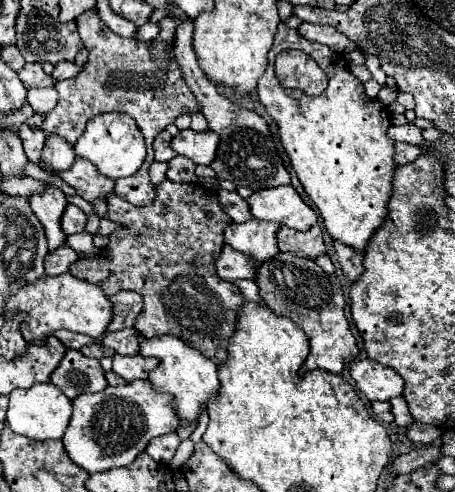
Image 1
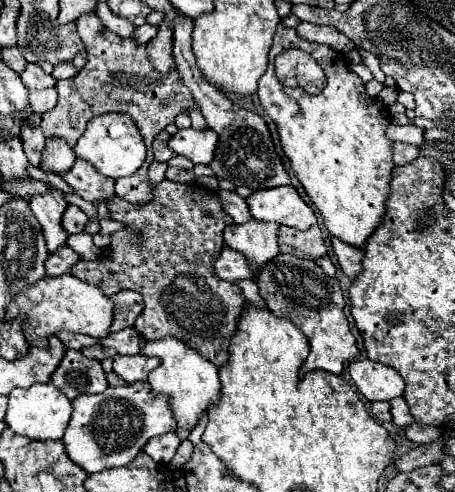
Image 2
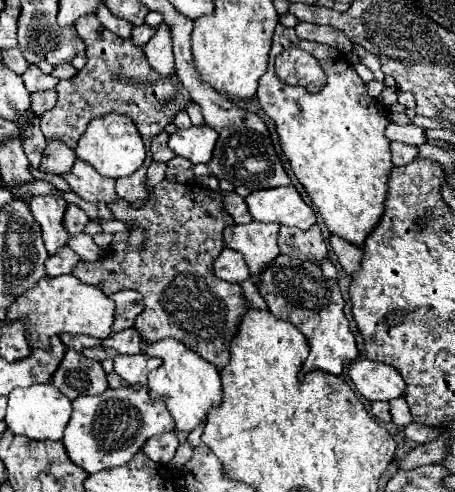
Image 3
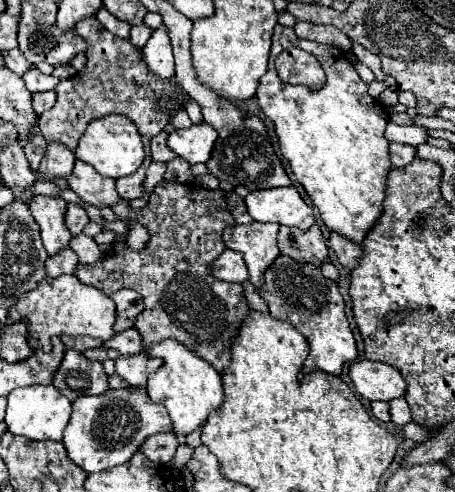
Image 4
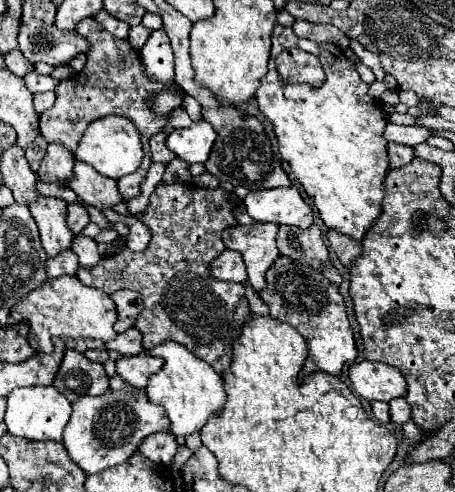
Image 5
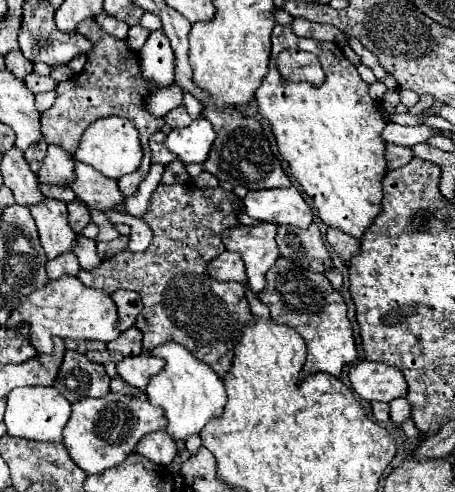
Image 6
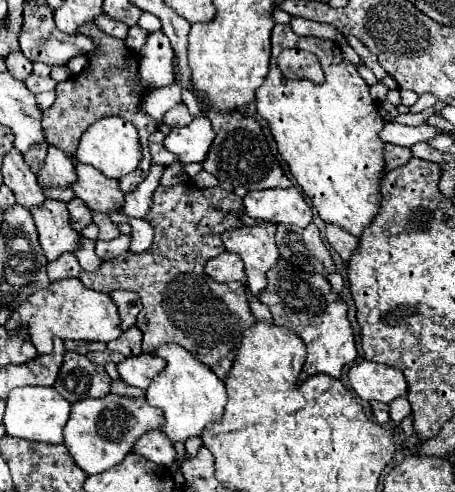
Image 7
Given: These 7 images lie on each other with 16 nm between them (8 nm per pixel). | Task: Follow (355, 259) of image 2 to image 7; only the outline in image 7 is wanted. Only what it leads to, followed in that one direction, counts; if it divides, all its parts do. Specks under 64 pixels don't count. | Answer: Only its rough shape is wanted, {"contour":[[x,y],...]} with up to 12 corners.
{"contour":[[326,224],[326,240],[344,262],[358,238],[338,224]]}

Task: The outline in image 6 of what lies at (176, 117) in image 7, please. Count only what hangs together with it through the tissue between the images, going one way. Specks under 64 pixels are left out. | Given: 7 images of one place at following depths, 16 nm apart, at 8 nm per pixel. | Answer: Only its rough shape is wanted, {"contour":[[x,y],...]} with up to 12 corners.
{"contour":[[186,106],[172,108],[164,122],[182,128],[192,122]]}

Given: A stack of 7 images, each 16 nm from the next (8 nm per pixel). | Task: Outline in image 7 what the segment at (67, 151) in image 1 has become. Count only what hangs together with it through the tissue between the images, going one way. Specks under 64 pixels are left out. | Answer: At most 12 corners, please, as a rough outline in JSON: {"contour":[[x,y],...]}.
{"contour":[[48,146],[38,174],[42,188],[72,188],[74,160]]}

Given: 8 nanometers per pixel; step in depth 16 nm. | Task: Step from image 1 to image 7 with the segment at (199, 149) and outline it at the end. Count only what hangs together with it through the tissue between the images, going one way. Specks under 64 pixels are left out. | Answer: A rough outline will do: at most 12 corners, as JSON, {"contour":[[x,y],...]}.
{"contour":[[210,120],[172,128],[164,148],[182,164],[202,162],[214,140]]}

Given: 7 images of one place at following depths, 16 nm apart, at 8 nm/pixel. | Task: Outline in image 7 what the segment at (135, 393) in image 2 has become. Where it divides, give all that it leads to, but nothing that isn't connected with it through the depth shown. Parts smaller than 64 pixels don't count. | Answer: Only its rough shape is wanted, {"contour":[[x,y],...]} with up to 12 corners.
{"contour":[[116,394],[72,406],[64,446],[100,474],[156,430],[160,412]]}

